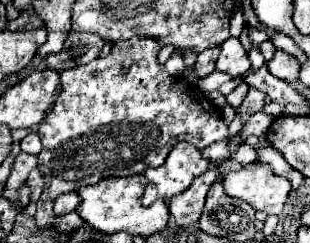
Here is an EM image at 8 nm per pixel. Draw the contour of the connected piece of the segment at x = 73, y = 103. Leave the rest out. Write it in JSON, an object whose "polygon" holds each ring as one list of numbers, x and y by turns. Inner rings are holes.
{"polygon":[[132,37,112,43,112,51,104,59,94,59,88,65,60,71,62,93,38,129,42,139,38,169,44,177,44,193,36,211,38,227,52,227,54,199,62,193,78,191,84,185,96,185,108,177,140,175,148,167,160,167,172,147,180,141,188,141,198,149,204,149,206,145,228,137,228,125,224,123,220,109,210,105,204,93,190,85,184,77,170,75,166,67,158,63,160,49,162,47,154,37]]}

